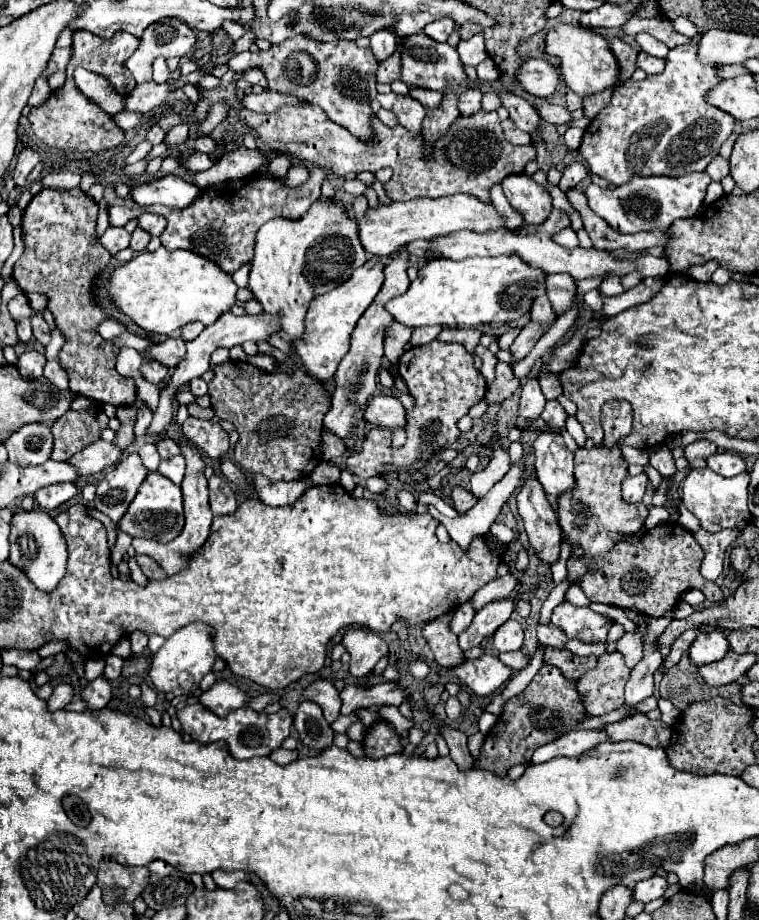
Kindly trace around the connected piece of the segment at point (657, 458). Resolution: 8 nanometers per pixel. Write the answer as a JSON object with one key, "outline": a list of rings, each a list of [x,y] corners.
{"outline":[[[667,445],[653,447],[649,451],[649,457],[651,457],[651,467],[655,467],[661,473],[661,477],[673,477],[677,473],[675,459],[673,459],[671,449]]]}

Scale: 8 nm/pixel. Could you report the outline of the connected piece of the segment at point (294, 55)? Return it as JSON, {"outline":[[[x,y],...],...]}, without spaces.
{"outline":[[[301,35],[287,39],[279,45],[271,45],[271,49],[267,51],[243,51],[239,55],[233,55],[225,63],[235,73],[243,73],[245,69],[263,71],[271,91],[283,91],[305,99],[307,103],[321,107],[329,115],[329,119],[343,125],[351,133],[353,129],[359,129],[359,139],[371,139],[369,117],[373,115],[373,111],[369,107],[369,101],[377,97],[375,71],[379,63],[375,63],[375,57],[371,55],[369,47],[363,49],[357,47],[355,41],[345,39],[319,43]]]}

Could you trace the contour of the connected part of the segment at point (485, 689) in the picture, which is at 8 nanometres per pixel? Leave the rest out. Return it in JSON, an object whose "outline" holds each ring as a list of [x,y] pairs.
{"outline":[[[487,653],[479,659],[465,659],[461,665],[453,667],[453,671],[461,683],[465,683],[479,697],[493,695],[511,677],[511,669]]]}

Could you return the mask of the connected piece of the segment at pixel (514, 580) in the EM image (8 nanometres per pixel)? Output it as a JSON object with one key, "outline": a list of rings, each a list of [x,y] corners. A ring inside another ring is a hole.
{"outline":[[[509,573],[509,575],[505,575],[505,577],[497,577],[497,579],[493,579],[491,583],[487,583],[485,587],[481,587],[481,589],[473,595],[473,599],[471,599],[475,611],[479,611],[483,605],[487,605],[487,603],[491,603],[491,601],[509,597],[517,583],[519,583],[519,577]]]}

